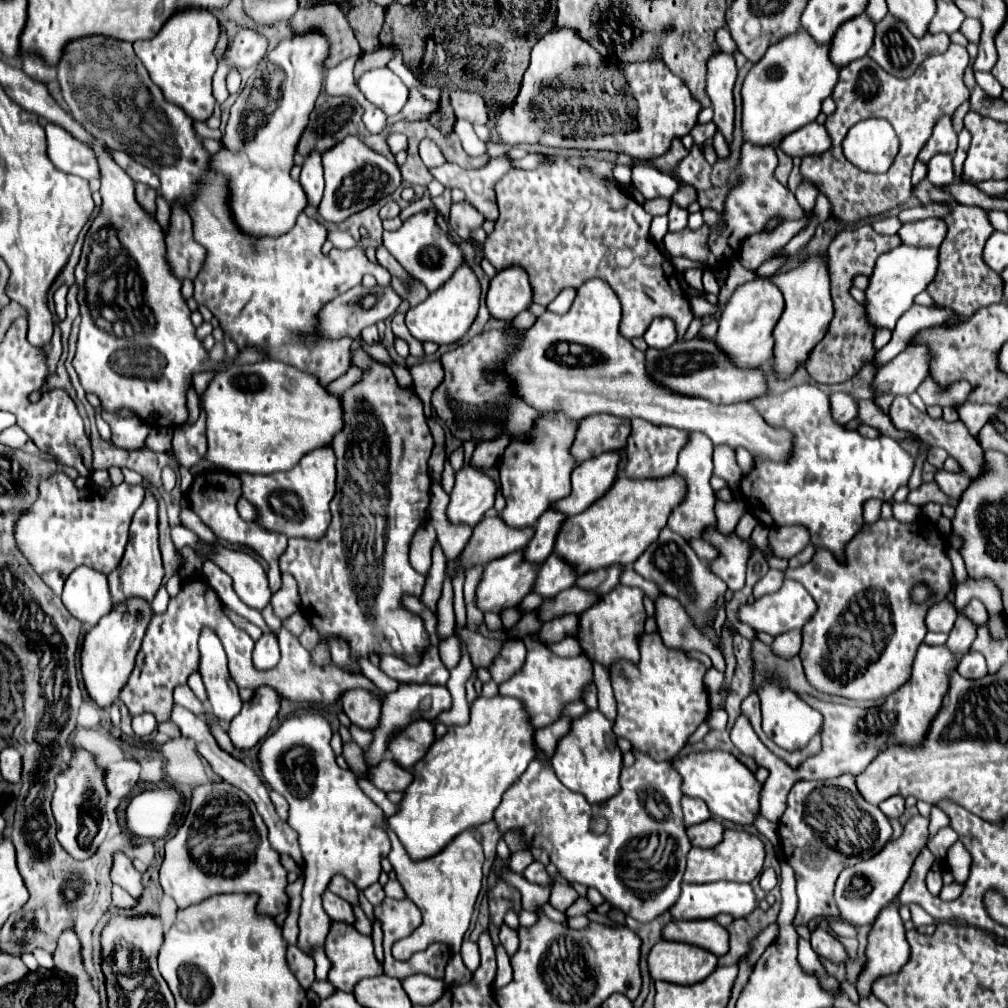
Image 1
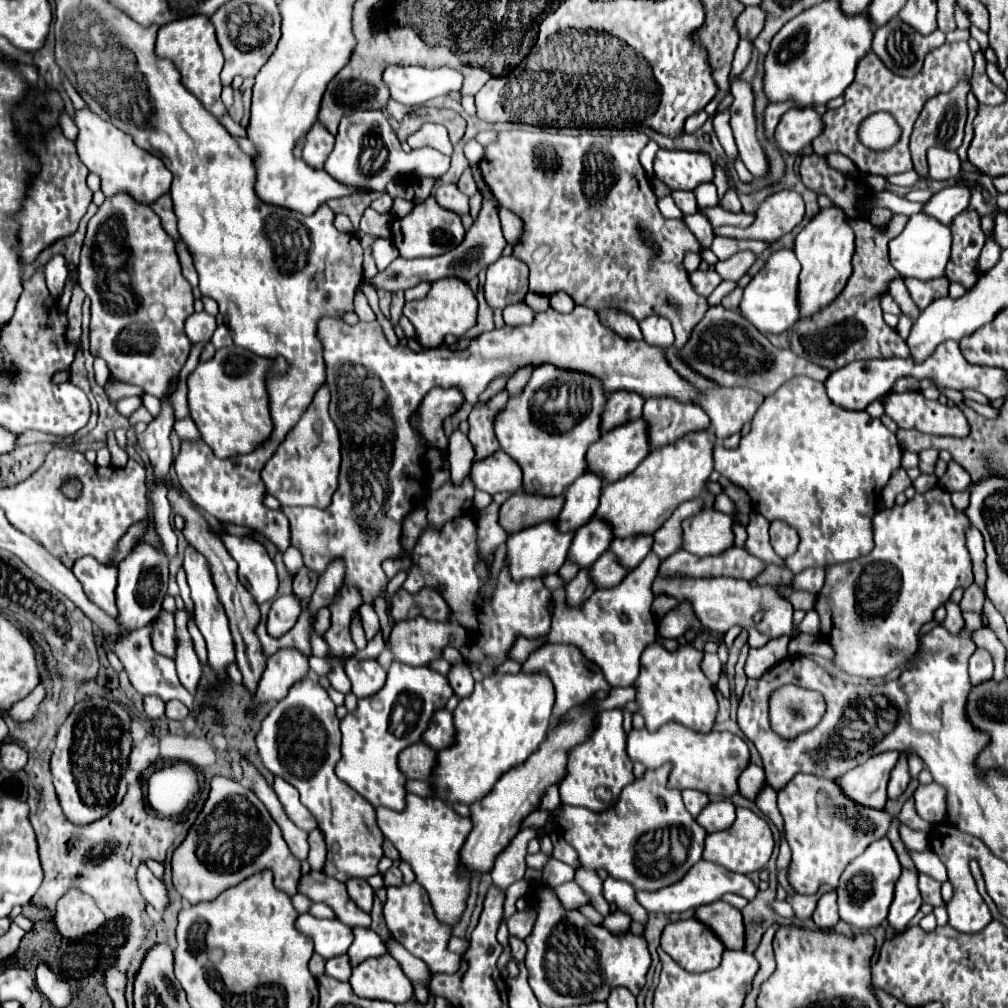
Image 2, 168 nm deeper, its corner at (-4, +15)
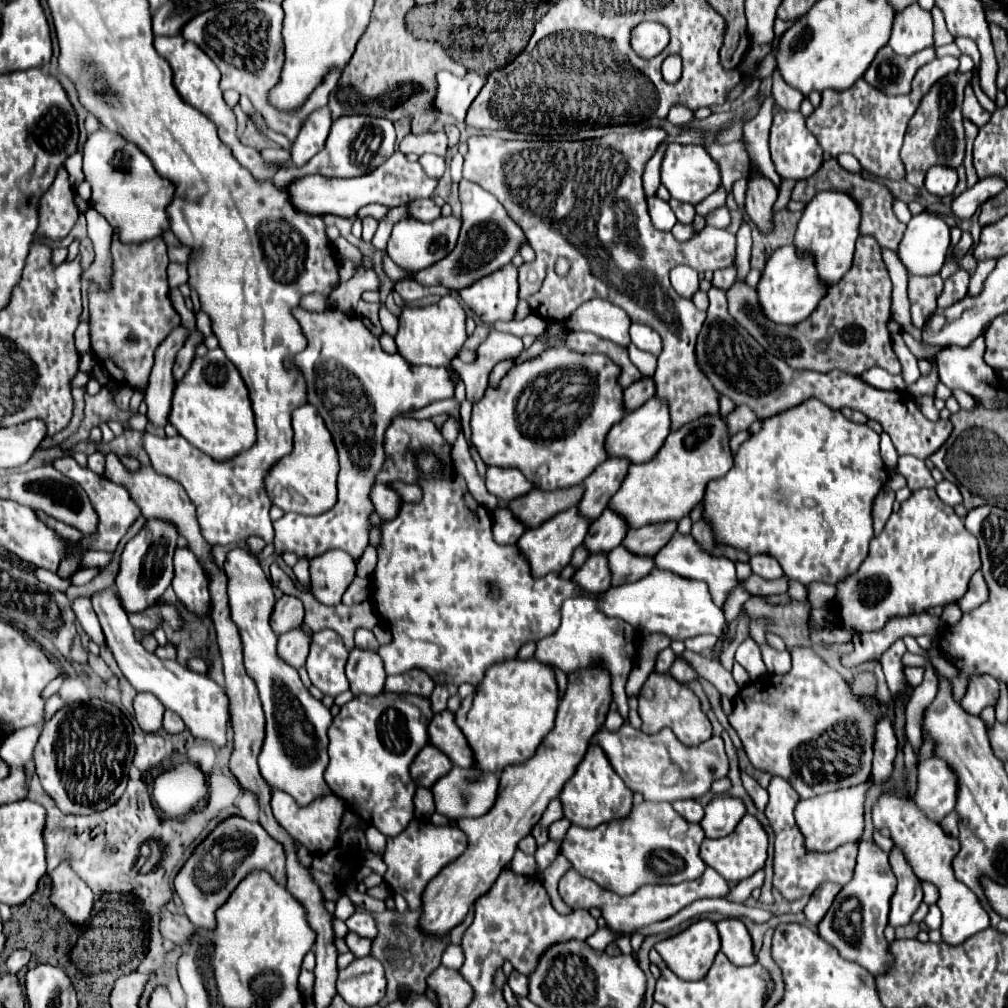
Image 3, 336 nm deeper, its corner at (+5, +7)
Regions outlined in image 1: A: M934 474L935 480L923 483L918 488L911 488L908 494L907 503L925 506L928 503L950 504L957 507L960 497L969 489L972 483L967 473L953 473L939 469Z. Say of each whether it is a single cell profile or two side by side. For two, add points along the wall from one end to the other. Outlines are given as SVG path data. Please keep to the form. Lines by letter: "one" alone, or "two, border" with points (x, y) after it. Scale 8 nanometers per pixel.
A: two, border (934, 480), (946, 495), (959, 499)

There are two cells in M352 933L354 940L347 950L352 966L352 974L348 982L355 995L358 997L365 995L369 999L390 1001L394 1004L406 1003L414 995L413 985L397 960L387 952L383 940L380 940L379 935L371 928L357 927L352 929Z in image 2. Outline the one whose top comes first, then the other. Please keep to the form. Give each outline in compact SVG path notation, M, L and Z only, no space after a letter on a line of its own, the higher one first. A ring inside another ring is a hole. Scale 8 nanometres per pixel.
M357 927L352 929L354 940L347 950L351 966L359 965L362 961L371 957L379 957L379 954L387 952L386 944L380 940L379 935L371 928Z
M389 952L379 954L379 957L371 957L359 963L359 965L352 966L352 974L348 982L358 997L365 995L369 999L402 1004L414 995L414 988L410 979L407 978L400 964Z

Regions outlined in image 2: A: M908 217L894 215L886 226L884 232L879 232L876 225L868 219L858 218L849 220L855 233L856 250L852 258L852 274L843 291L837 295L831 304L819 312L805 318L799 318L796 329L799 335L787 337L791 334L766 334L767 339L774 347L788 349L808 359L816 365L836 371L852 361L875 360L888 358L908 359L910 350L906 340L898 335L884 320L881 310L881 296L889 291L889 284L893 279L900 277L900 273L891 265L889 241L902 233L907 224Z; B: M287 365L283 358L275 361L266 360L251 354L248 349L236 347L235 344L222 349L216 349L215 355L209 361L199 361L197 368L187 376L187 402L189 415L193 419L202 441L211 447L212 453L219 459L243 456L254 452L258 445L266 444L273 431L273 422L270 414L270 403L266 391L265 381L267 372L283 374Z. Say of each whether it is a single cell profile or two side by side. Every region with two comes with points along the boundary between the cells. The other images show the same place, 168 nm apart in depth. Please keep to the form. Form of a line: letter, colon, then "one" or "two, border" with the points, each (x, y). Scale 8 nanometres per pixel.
A: one
B: one

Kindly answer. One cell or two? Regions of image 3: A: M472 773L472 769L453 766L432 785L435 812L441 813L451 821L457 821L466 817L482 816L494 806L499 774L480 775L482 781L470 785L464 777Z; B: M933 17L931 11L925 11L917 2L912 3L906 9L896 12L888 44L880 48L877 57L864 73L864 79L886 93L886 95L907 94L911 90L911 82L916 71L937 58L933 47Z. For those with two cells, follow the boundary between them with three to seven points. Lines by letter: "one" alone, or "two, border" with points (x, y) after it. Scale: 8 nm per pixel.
A: one
B: two, border (888, 43), (896, 52), (906, 56), (912, 55), (926, 46), (932, 46)

